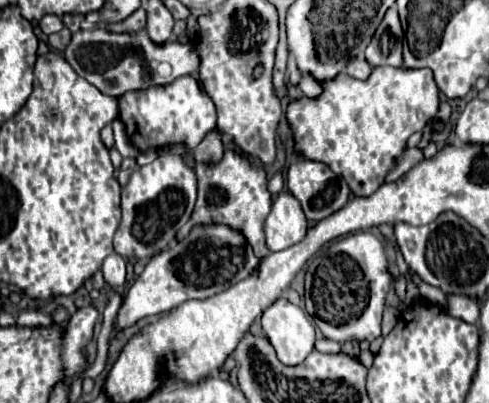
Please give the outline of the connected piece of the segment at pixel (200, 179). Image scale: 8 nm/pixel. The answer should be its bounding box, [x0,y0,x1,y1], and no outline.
[177,151,271,259]

